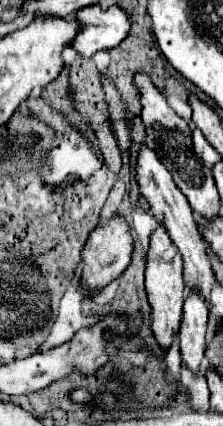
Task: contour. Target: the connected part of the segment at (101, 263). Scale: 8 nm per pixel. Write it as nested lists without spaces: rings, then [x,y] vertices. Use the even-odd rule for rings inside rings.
[[[115,215],[107,221],[107,225],[95,227],[81,253],[81,259],[85,261],[83,275],[81,275],[83,285],[87,285],[91,289],[101,289],[101,287],[109,285],[113,279],[117,279],[125,271],[125,267],[131,261],[131,253],[133,253],[133,235],[131,235],[129,223],[123,217]]]

